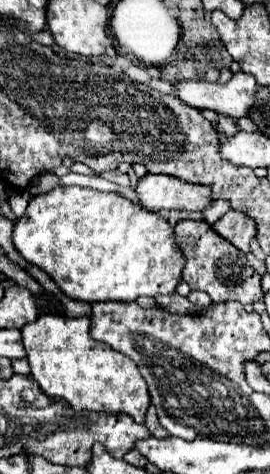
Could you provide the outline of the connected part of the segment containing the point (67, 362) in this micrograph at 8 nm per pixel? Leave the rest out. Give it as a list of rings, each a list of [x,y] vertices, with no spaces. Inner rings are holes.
[[[41,313],[35,323],[29,323],[21,331],[31,375],[45,395],[65,399],[75,411],[125,413],[135,423],[145,423],[145,413],[151,405],[145,379],[127,355],[91,339],[87,317],[73,319],[57,313]]]

